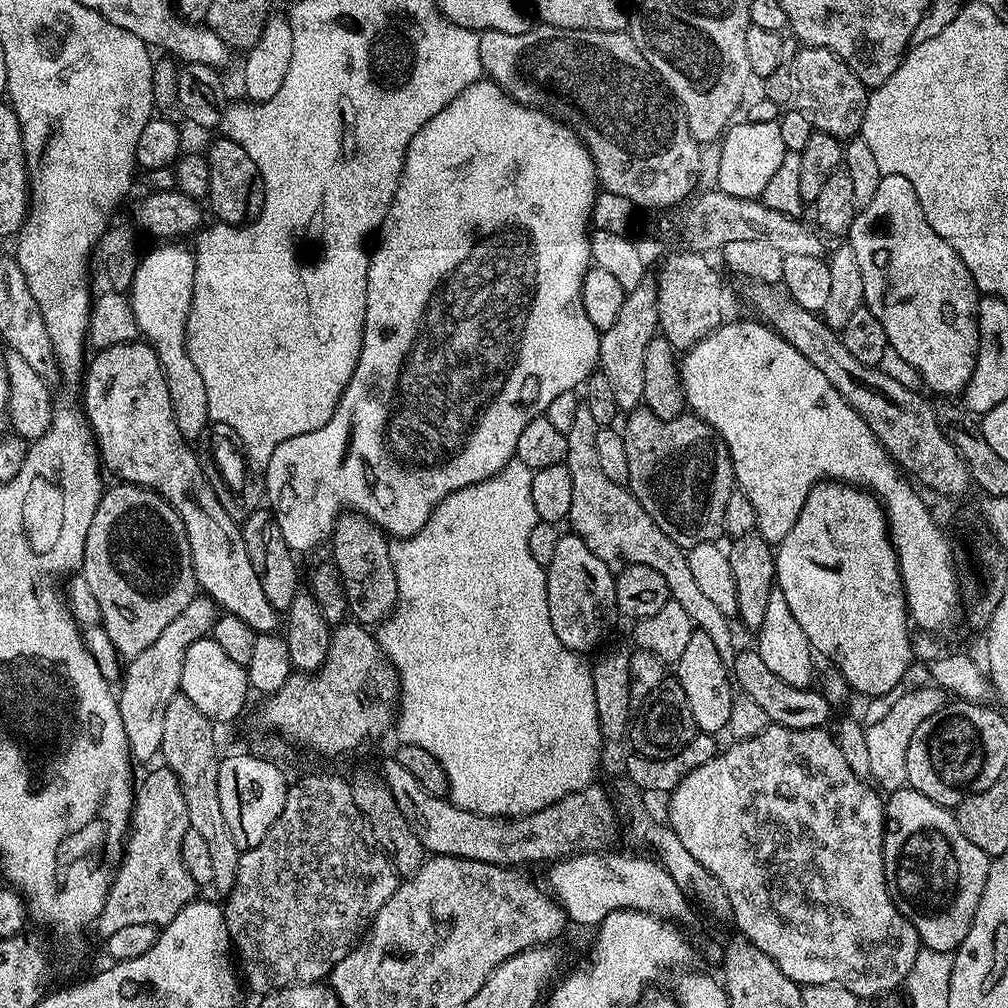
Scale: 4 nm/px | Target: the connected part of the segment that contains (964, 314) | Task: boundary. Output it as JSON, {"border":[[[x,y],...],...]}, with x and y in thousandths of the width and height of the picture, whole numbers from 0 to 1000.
{"border":[[[891,173],[874,175],[871,188],[867,188],[867,196],[863,196],[863,200],[850,209],[839,238],[845,243],[847,253],[851,258],[851,267],[854,268],[855,285],[858,288],[856,305],[861,306],[863,312],[867,312],[867,315],[871,315],[871,319],[875,319],[875,327],[879,327],[882,346],[886,350],[890,349],[917,376],[917,381],[923,388],[930,389],[933,393],[951,394],[957,383],[960,382],[962,371],[966,371],[966,363],[970,355],[970,343],[972,342],[972,328],[968,318],[970,287],[964,279],[962,268],[956,263],[952,253],[941,244],[940,239],[935,237],[931,232],[927,232],[923,220],[919,220],[919,212],[915,212],[911,192],[907,192],[907,185],[903,185],[903,181],[899,181],[899,177],[895,177]]]}

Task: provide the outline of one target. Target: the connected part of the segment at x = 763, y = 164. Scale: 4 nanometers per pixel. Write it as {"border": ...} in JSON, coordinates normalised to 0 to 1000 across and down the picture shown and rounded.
{"border":[[[739,118],[735,123],[727,122],[713,140],[714,160],[710,163],[710,183],[713,189],[728,196],[749,198],[760,188],[760,181],[776,161],[780,150],[776,141],[776,129],[769,119],[764,121],[744,121]]]}

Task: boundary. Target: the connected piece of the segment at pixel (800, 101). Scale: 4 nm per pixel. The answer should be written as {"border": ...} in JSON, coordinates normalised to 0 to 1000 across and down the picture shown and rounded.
{"border":[[[818,48],[793,49],[795,52],[790,56],[788,63],[788,107],[789,110],[800,113],[801,119],[807,128],[818,131],[834,141],[840,141],[854,134],[857,126],[857,114],[861,104],[862,88],[827,54]]]}

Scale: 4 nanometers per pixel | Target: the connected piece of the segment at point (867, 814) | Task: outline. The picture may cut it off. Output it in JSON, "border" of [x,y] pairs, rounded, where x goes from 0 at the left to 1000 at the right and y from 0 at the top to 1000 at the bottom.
{"border":[[[763,717],[756,728],[743,734],[731,734],[723,737],[723,742],[715,745],[700,760],[692,760],[662,791],[662,816],[677,831],[677,839],[700,859],[708,870],[712,871],[723,888],[727,899],[728,917],[733,928],[742,932],[742,936],[752,938],[756,946],[760,946],[790,976],[829,976],[833,980],[843,982],[854,993],[866,990],[877,990],[896,977],[903,966],[903,958],[907,958],[907,950],[914,942],[914,935],[907,923],[905,915],[889,902],[885,888],[881,885],[881,872],[877,866],[877,799],[874,787],[868,781],[860,782],[858,775],[849,770],[847,764],[840,759],[835,744],[830,738],[830,731],[817,722],[781,722],[775,718]]]}

